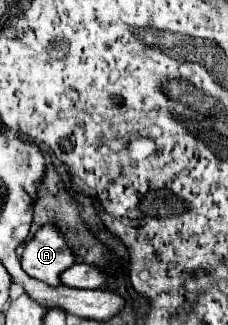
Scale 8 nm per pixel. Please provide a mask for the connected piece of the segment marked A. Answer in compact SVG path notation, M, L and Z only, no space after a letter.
M49 225L37 231L21 255L23 271L29 277L35 277L51 287L61 285L59 275L73 263L73 253L67 247L61 231Z

